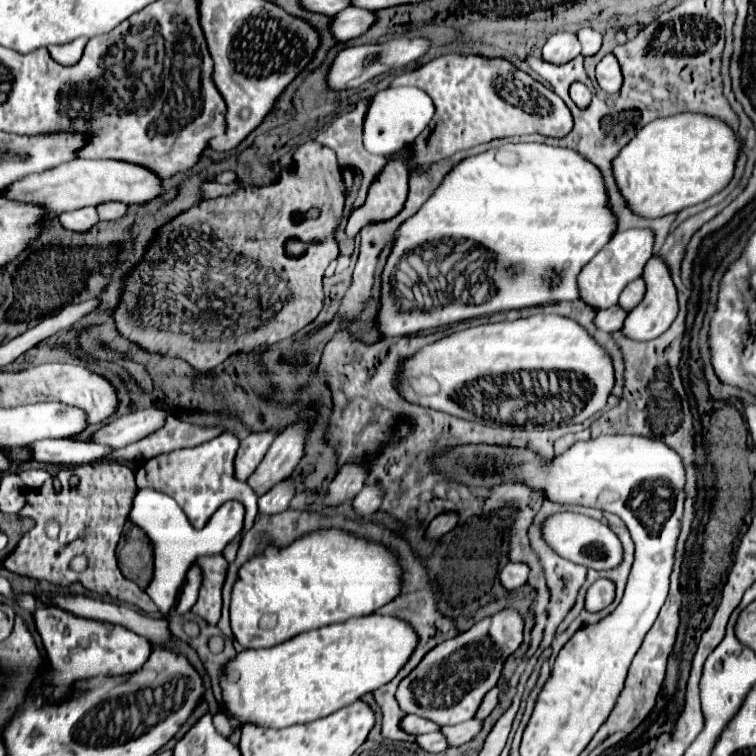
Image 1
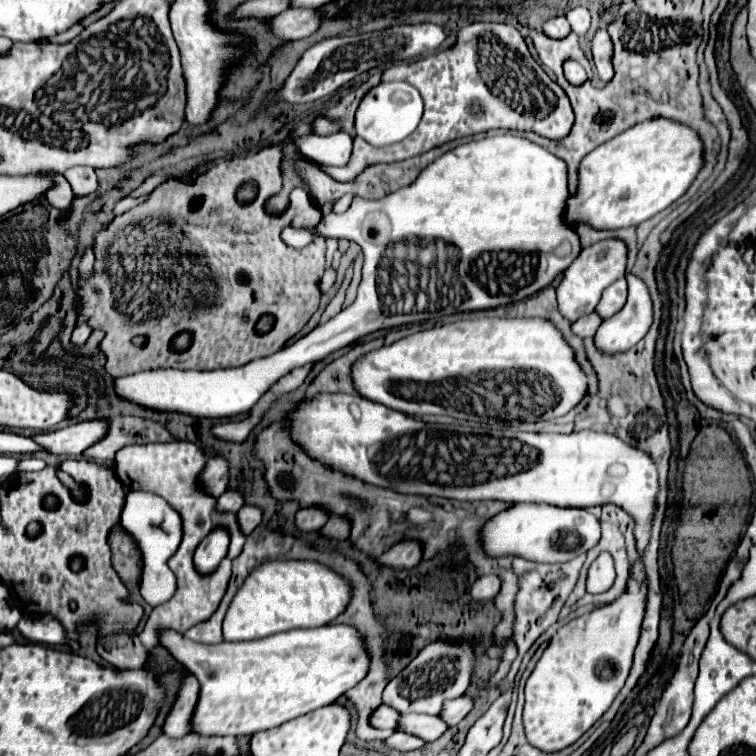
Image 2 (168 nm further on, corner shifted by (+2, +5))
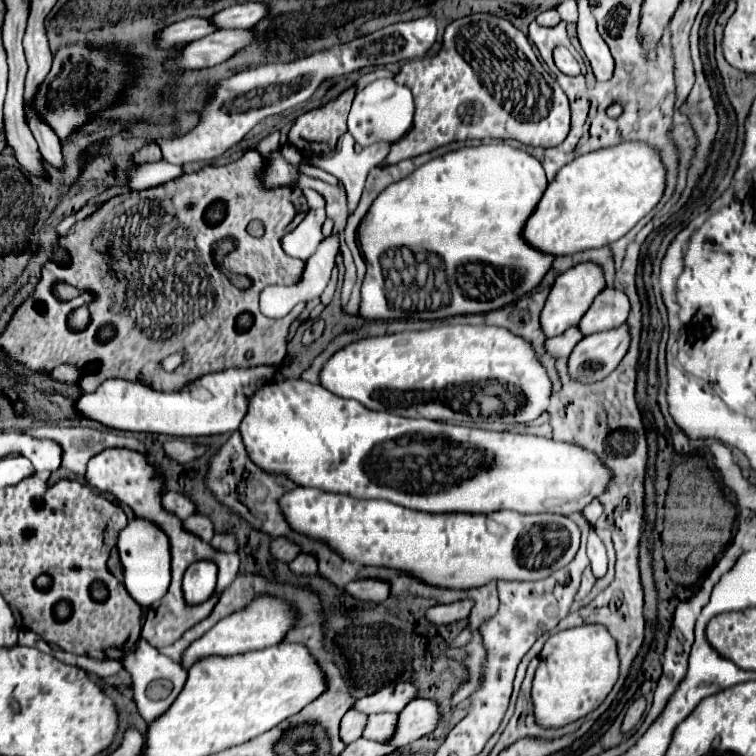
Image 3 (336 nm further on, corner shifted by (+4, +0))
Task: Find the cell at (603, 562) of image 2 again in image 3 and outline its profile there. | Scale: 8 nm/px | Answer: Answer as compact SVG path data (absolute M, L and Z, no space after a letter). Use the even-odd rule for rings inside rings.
M590 527L590 535L588 535L588 557L590 557L590 565L592 565L592 571L596 577L602 577L606 573L606 565L608 565L608 559L606 559L606 549L600 541L600 537L594 533L594 529Z

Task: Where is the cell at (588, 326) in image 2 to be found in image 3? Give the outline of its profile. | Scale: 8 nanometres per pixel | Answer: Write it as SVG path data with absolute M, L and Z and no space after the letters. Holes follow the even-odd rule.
M570 327L570 329L566 329L562 335L548 339L548 341L544 343L544 349L546 349L552 357L556 357L556 359L568 357L570 351L574 349L574 345L576 345L580 339L582 339L582 335L580 335L578 327Z

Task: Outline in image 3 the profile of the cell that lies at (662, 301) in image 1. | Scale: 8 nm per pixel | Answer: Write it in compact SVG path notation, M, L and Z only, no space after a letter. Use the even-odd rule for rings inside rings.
M626 323L610 331L582 337L568 357L570 377L578 383L602 381L618 367L628 345L630 335Z

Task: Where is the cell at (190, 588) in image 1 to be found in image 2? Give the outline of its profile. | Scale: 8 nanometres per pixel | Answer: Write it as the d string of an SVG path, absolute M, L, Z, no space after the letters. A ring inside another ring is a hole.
M328 624L322 628L298 628L252 642L198 644L176 630L160 630L160 644L182 662L200 682L200 698L194 710L192 726L202 736L252 736L260 730L276 728L292 718L304 716L316 708L334 704L344 692L354 688L370 668L366 636L354 626Z

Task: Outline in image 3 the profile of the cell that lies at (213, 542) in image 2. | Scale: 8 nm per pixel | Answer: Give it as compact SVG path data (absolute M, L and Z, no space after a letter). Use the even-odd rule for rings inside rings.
M198 561L196 565L190 565L184 575L184 601L190 605L208 601L216 587L216 571L218 569L212 561Z

